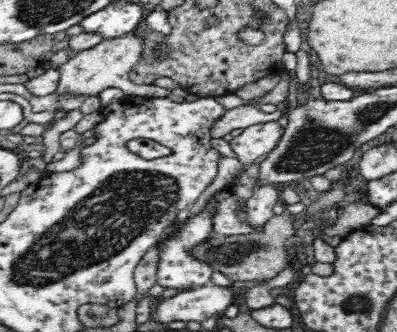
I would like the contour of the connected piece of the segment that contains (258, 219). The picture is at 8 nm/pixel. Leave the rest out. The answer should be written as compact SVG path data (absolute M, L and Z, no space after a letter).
M266 184L253 191L254 194L247 201L245 221L253 230L260 230L275 215L273 206L280 198L280 186L279 184Z

